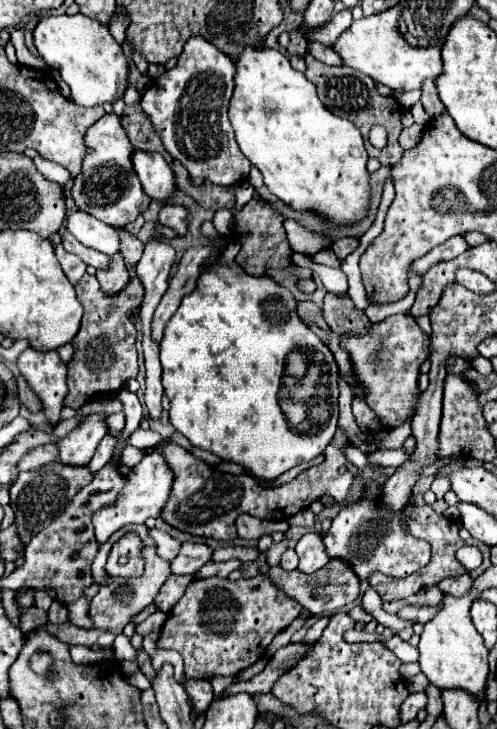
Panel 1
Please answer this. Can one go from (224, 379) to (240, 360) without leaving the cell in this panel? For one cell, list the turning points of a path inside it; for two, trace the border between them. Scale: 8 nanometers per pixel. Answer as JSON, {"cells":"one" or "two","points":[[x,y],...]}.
{"cells":"one","points":[[234,370]]}

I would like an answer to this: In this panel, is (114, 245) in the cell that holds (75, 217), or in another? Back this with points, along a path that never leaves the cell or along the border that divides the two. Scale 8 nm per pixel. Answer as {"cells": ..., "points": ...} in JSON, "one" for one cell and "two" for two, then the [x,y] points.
{"cells":"one","points":[[90,235]]}

